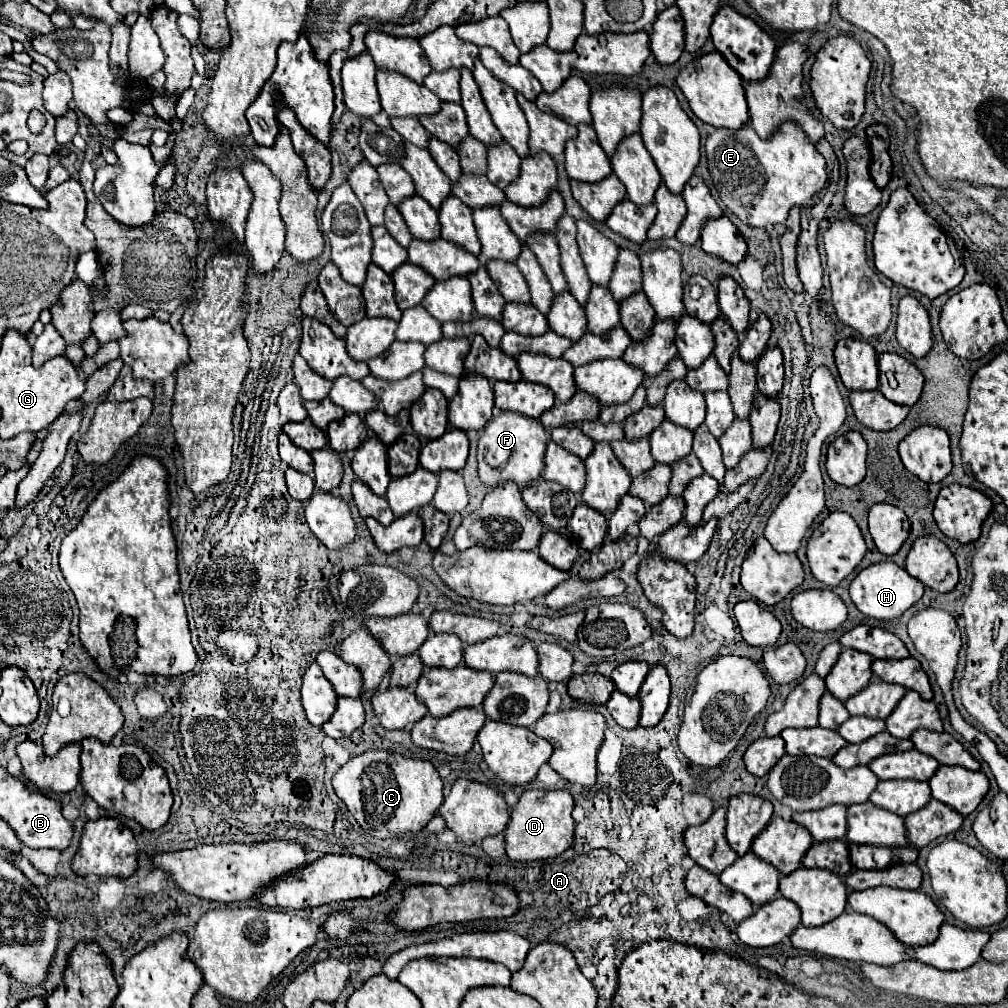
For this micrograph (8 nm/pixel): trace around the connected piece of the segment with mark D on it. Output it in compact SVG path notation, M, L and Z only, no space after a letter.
M529 789L519 797L519 803L511 811L511 821L505 829L505 853L511 861L535 861L561 855L573 843L575 821L571 817L573 797L563 791Z

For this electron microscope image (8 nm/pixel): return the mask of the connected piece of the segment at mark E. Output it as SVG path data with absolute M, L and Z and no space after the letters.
M783 123L779 127L779 133L775 133L771 139L763 141L753 131L751 125L745 125L743 129L731 131L731 129L715 129L713 135L709 135L705 143L707 161L709 161L709 173L713 179L713 185L723 201L723 205L737 215L745 225L759 227L759 229L771 229L777 223L785 223L789 209L793 205L805 205L815 193L819 193L825 187L827 171L825 171L825 159L819 155L813 143L805 139L805 133L795 123Z

